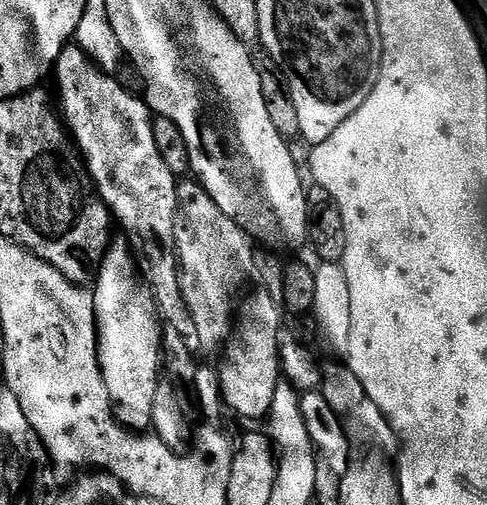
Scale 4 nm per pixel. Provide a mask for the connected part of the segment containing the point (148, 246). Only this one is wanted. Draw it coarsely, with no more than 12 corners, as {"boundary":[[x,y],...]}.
{"boundary":[[79,43],[57,109],[95,192],[143,240],[162,324],[201,350],[151,108]]}

